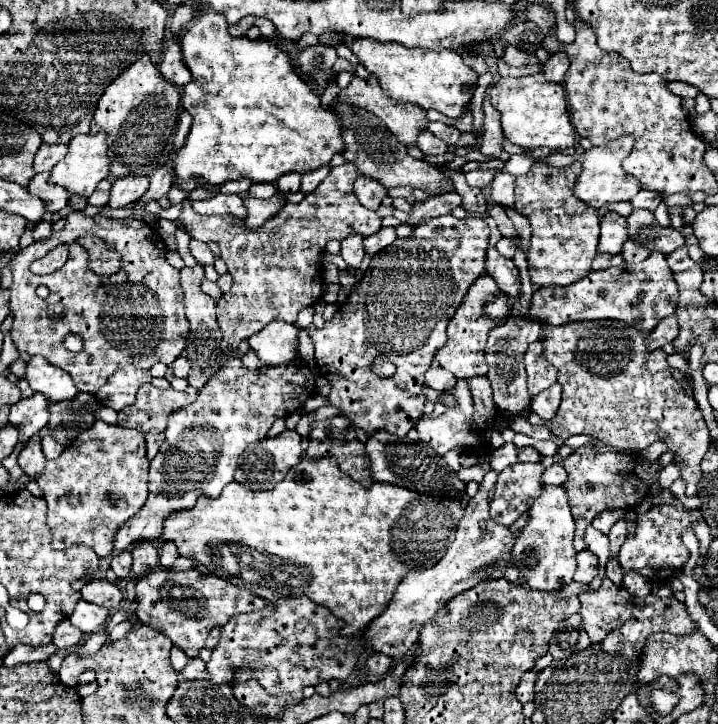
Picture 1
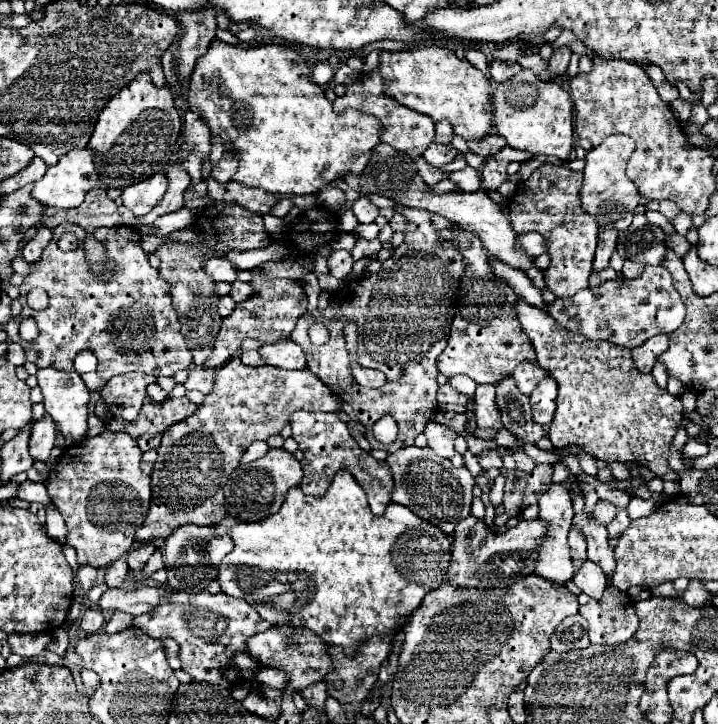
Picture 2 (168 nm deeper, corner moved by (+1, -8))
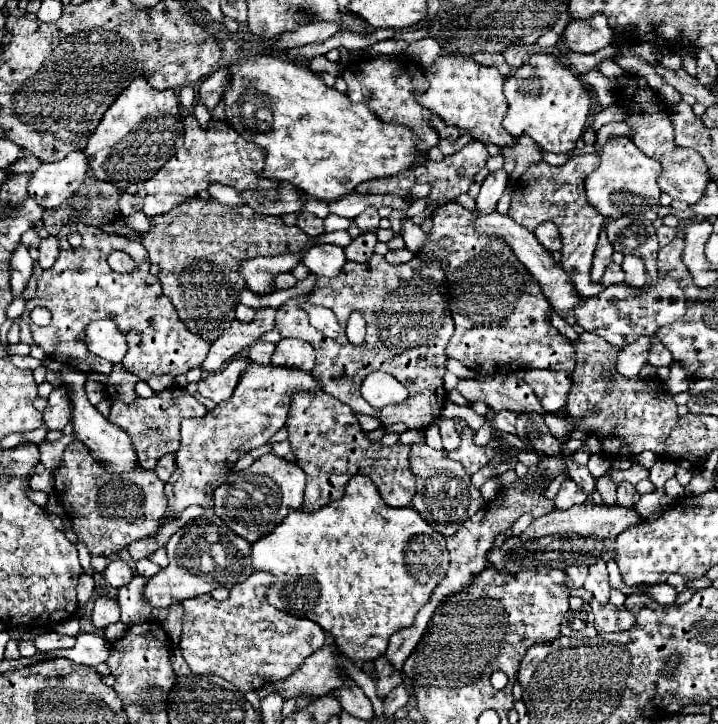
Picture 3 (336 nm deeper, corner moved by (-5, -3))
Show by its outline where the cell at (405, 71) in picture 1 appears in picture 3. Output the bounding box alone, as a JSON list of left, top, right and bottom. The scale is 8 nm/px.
[417,56,517,144]

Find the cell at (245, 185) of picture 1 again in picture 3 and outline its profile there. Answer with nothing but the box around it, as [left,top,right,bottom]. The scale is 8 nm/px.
[127,200,351,342]

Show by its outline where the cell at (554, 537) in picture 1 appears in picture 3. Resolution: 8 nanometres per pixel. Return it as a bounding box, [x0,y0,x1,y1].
[555,478,587,508]

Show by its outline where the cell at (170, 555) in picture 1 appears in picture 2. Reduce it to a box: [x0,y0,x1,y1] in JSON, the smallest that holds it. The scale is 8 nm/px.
[143,549,165,579]

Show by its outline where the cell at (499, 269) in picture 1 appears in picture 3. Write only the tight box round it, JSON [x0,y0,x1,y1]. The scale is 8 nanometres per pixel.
[565,332,679,458]

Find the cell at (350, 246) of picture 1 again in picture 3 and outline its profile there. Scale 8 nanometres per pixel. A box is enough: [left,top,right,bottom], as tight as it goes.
[301,244,345,276]

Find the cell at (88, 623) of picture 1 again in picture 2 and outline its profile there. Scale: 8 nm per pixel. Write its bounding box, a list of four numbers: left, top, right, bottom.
[79,609,105,635]

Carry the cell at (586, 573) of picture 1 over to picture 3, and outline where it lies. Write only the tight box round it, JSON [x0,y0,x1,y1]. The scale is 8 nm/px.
[583,562,611,604]

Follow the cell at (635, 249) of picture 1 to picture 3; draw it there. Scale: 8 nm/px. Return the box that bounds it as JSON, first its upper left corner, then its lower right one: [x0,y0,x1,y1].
[621,256,647,288]

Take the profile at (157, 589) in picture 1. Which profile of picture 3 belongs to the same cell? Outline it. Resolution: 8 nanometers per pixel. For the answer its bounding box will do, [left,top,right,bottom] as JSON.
[179,572,325,692]

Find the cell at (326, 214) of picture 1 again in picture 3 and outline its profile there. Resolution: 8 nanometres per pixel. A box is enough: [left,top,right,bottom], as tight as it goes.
[201,308,275,372]

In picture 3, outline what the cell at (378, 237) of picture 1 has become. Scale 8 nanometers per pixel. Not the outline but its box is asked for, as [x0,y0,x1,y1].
[345,234,377,262]

